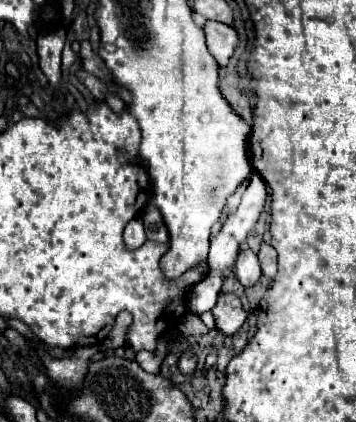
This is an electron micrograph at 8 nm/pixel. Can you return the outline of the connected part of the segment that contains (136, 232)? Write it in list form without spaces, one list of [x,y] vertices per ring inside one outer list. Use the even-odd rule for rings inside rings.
[[[132,219],[124,229],[124,245],[128,249],[138,249],[144,241],[146,241],[146,233],[144,233],[142,221],[140,219]]]

